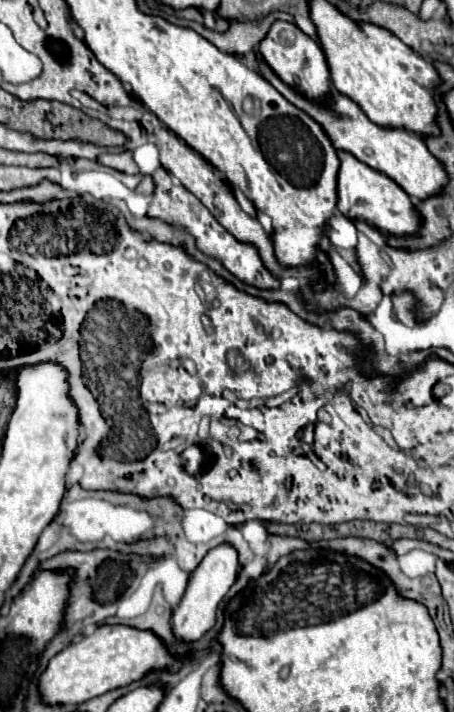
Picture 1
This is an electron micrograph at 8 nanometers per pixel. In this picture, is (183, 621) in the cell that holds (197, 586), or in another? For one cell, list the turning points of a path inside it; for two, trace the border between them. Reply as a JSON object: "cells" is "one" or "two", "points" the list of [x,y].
{"cells":"one","points":[[180,618]]}

